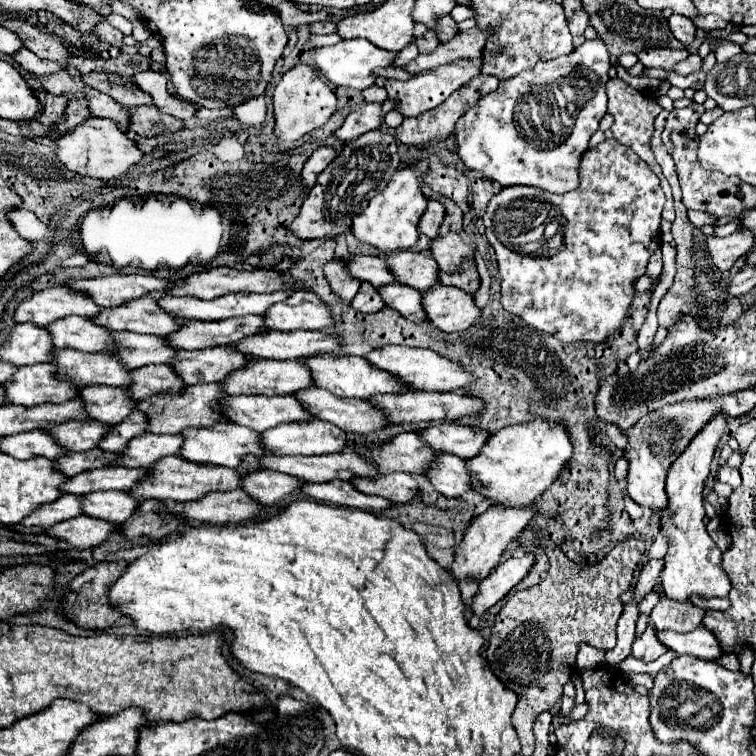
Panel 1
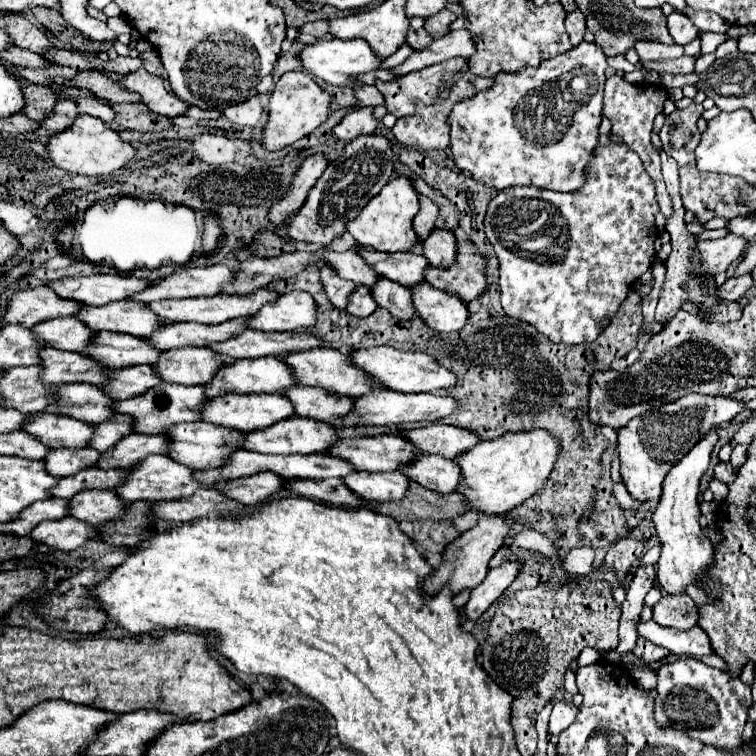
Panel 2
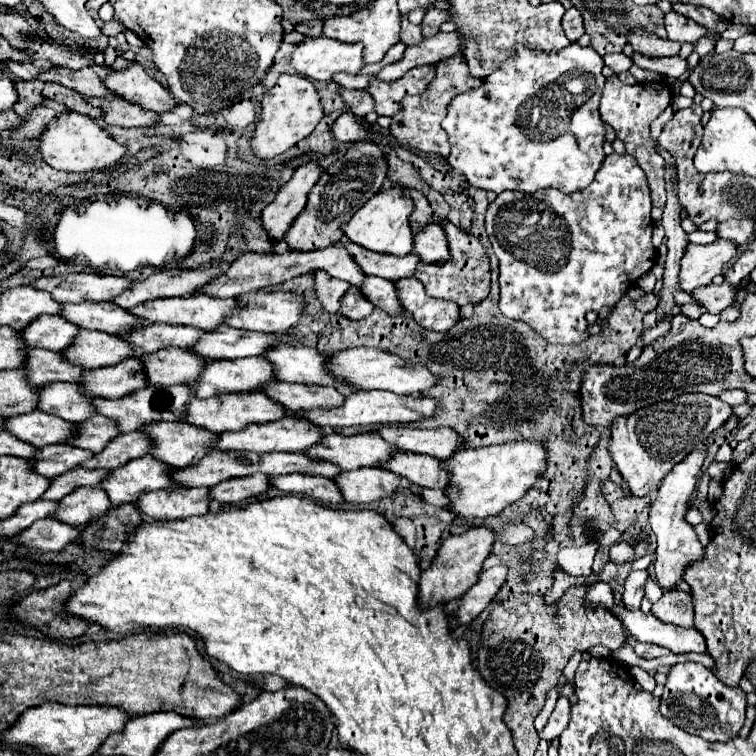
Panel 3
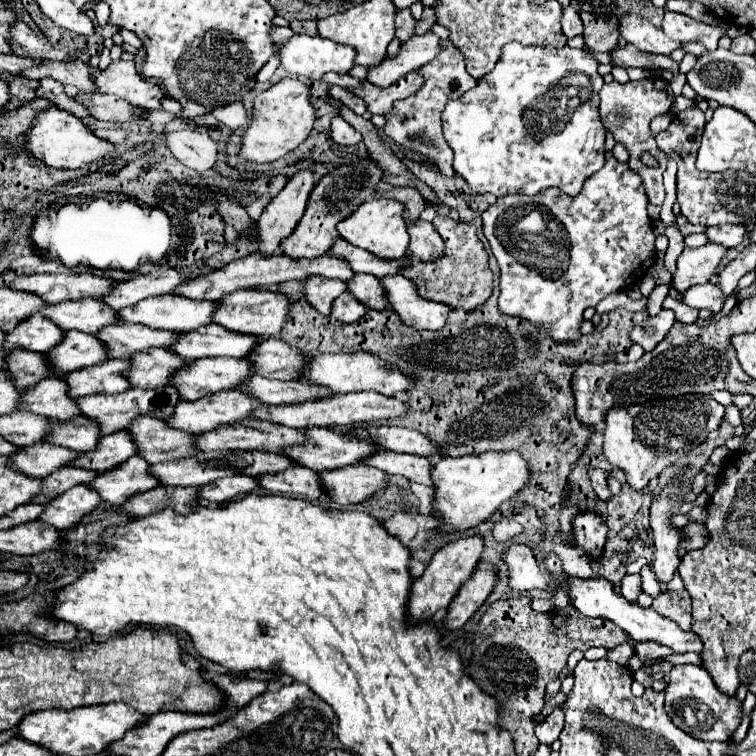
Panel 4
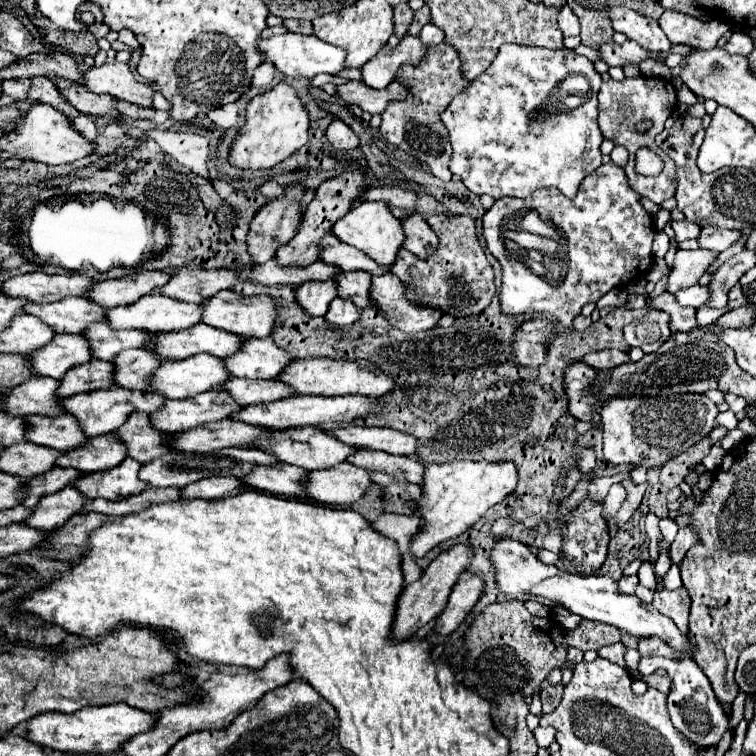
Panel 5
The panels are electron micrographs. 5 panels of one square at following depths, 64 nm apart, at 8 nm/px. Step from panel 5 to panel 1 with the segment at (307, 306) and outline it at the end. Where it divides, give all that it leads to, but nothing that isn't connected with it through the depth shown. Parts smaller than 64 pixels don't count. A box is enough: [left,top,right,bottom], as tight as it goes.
[324,260,360,302]

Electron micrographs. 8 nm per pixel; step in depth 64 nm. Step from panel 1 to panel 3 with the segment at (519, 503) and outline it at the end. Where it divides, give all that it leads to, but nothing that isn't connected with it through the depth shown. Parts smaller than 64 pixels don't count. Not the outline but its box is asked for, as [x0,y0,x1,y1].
[444,442,546,524]

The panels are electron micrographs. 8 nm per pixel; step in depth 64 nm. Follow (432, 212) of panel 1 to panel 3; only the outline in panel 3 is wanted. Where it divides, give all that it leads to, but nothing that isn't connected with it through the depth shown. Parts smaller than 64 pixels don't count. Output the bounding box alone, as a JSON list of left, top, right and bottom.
[404,188,432,232]

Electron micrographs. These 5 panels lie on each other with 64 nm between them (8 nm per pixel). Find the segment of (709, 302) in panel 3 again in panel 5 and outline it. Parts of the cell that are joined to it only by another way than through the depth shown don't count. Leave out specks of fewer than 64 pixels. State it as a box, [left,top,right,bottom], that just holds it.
[674,286,708,308]

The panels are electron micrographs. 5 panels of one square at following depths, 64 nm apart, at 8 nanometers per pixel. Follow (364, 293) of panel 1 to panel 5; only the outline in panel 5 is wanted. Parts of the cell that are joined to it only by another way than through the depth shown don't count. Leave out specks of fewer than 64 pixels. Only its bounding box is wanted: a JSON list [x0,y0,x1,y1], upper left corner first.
[324,298,360,328]

